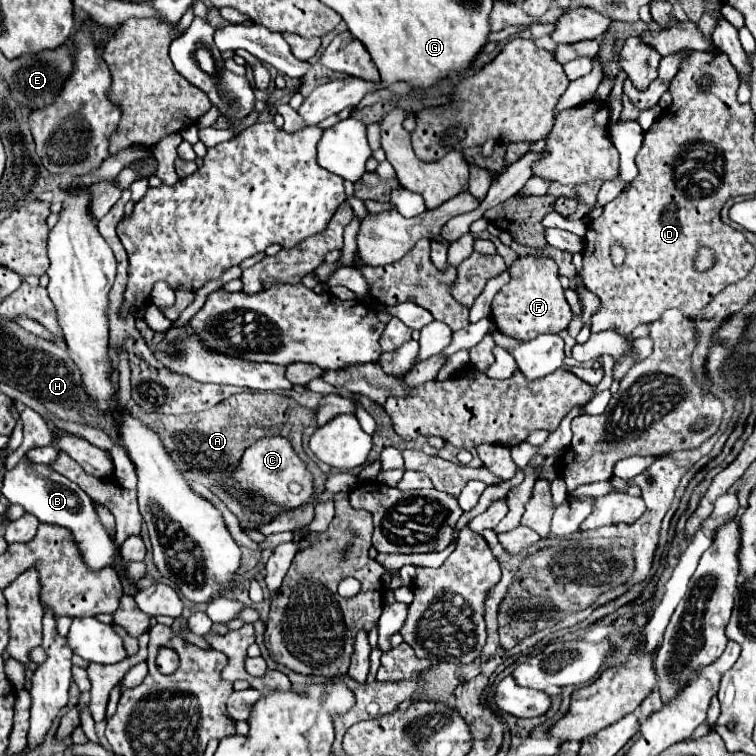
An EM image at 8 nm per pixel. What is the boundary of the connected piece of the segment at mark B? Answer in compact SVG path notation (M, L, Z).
M23 457L15 469L5 473L3 495L9 499L9 503L17 503L27 513L35 515L41 523L65 527L71 533L73 543L77 545L81 559L89 567L89 571L113 567L119 573L119 579L129 581L129 585L133 585L133 587L137 585L139 579L143 579L147 575L145 561L125 561L121 557L121 549L113 541L109 529L99 521L99 515L95 511L91 497L79 485L75 485L67 477L55 473L47 465L35 465Z

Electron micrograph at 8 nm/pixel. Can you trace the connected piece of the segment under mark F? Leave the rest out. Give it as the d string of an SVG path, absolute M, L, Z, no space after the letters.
M519 257L511 267L511 281L501 287L493 299L491 315L499 331L517 341L531 341L543 333L559 333L567 329L573 313L565 301L557 265L549 257Z

